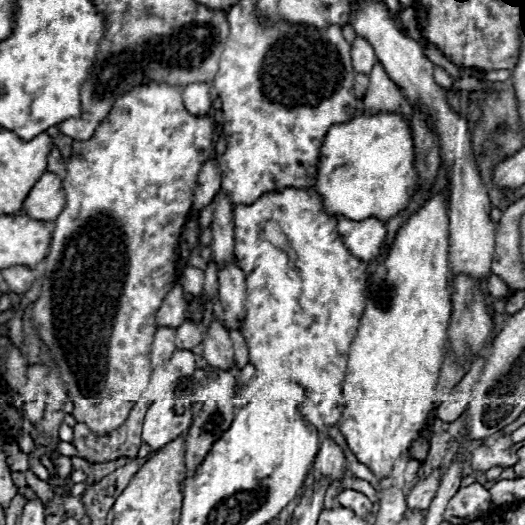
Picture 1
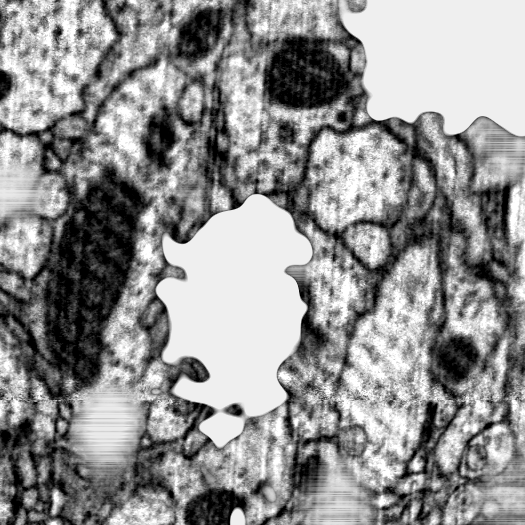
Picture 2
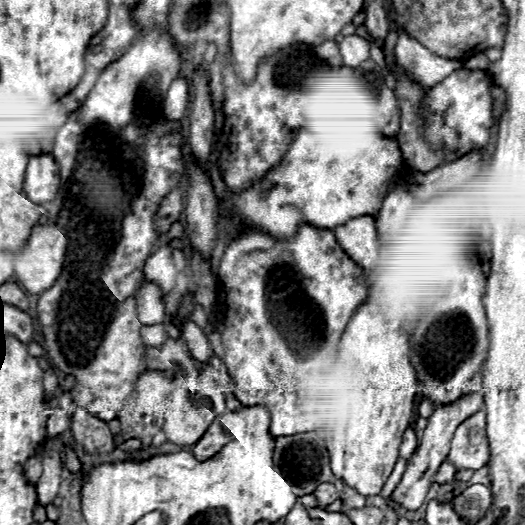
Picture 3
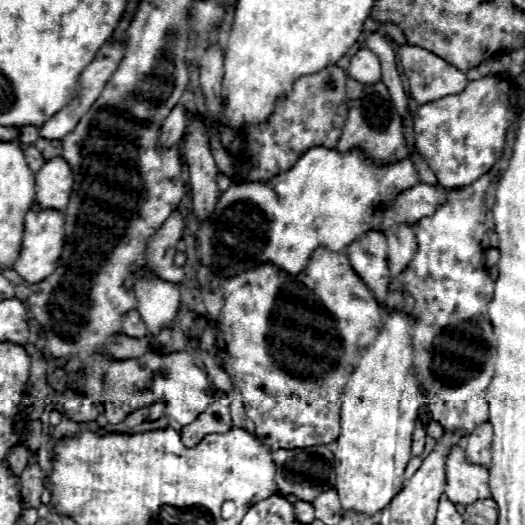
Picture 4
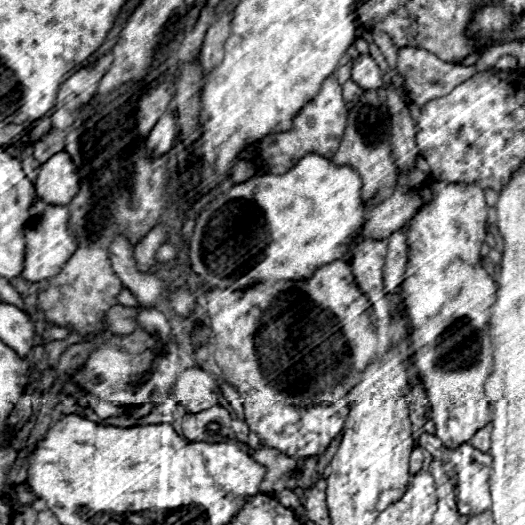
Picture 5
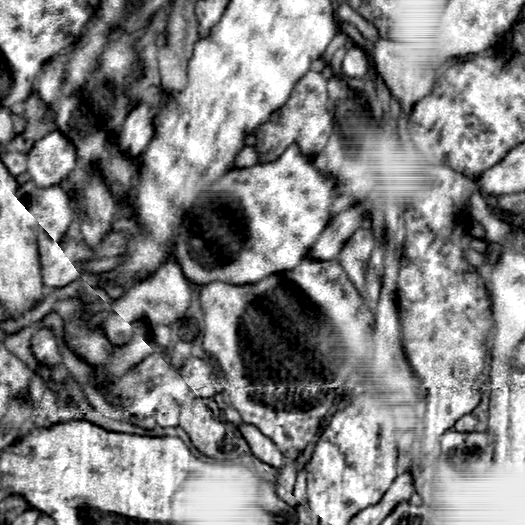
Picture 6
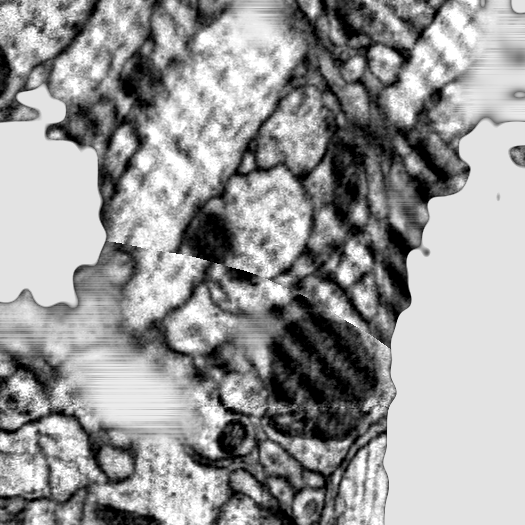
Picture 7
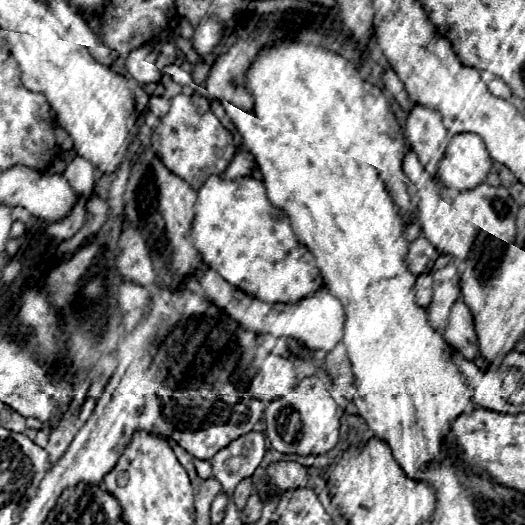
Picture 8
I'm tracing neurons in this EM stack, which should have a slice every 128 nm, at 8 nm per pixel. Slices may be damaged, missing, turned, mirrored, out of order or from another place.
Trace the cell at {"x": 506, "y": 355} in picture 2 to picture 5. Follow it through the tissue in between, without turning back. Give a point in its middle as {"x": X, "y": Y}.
{"x": 416, "y": 510}

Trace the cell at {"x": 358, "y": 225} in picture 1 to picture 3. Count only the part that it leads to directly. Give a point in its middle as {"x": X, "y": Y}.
{"x": 358, "y": 238}

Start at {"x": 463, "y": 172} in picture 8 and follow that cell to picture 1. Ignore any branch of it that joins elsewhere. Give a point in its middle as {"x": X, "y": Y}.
{"x": 47, "y": 201}

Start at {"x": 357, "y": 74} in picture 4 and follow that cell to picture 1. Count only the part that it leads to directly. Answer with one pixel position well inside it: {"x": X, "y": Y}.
{"x": 364, "y": 59}

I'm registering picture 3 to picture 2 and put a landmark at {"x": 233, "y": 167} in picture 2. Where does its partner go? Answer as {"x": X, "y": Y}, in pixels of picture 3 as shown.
{"x": 222, "y": 156}

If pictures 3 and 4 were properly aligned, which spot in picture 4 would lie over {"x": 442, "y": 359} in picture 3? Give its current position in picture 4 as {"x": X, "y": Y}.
{"x": 453, "y": 370}

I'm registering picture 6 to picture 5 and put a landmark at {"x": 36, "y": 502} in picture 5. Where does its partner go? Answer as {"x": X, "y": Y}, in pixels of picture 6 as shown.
{"x": 49, "y": 515}

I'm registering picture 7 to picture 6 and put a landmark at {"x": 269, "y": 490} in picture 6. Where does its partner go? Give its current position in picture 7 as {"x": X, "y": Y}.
{"x": 272, "y": 484}

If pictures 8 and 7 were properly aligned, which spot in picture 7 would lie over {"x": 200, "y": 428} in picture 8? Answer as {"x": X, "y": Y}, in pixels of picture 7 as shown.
{"x": 323, "y": 441}

